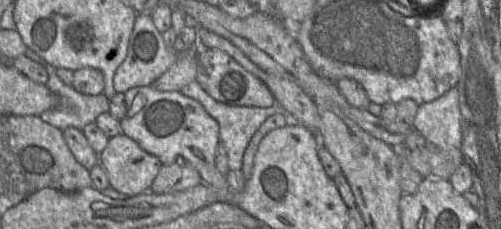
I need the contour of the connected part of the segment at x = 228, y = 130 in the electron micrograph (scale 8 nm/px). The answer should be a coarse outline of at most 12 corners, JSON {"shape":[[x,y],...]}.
{"shape":[[196,80],[180,92],[218,122],[229,170],[241,170],[245,149],[268,117],[284,111],[218,102]]}

